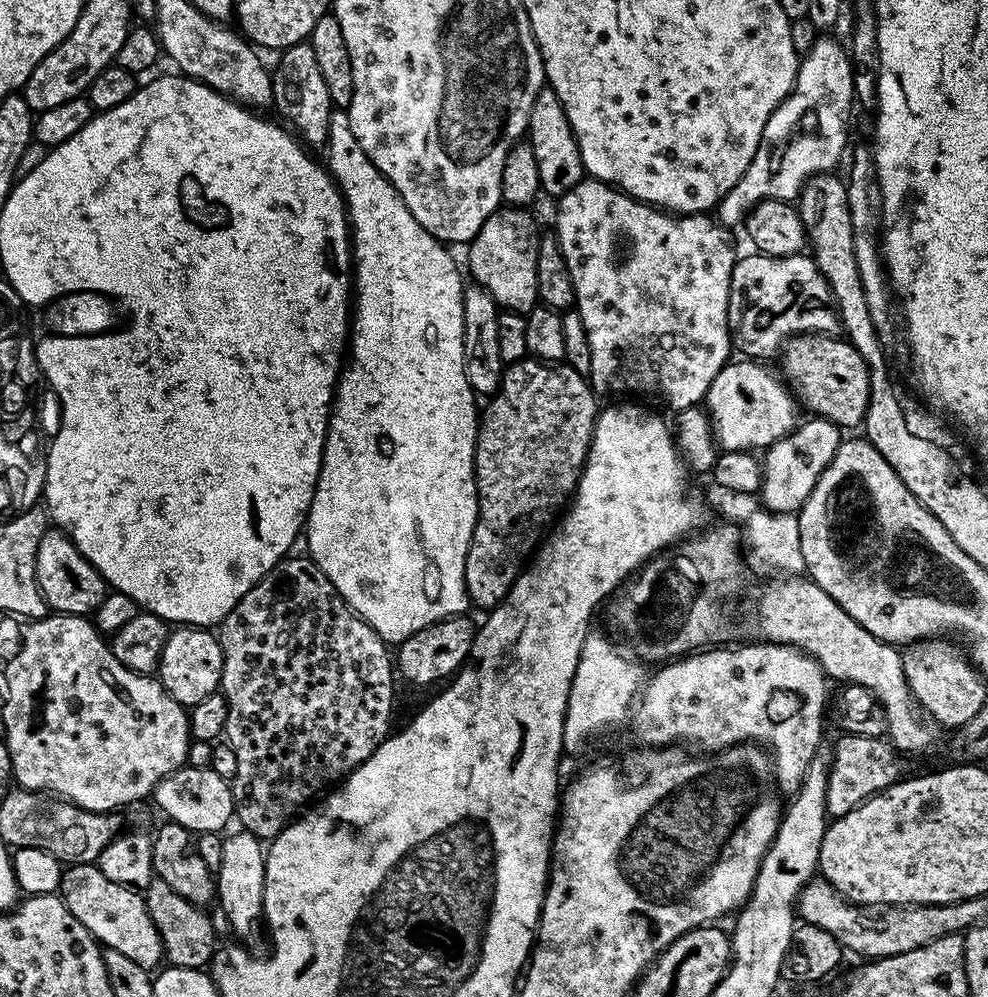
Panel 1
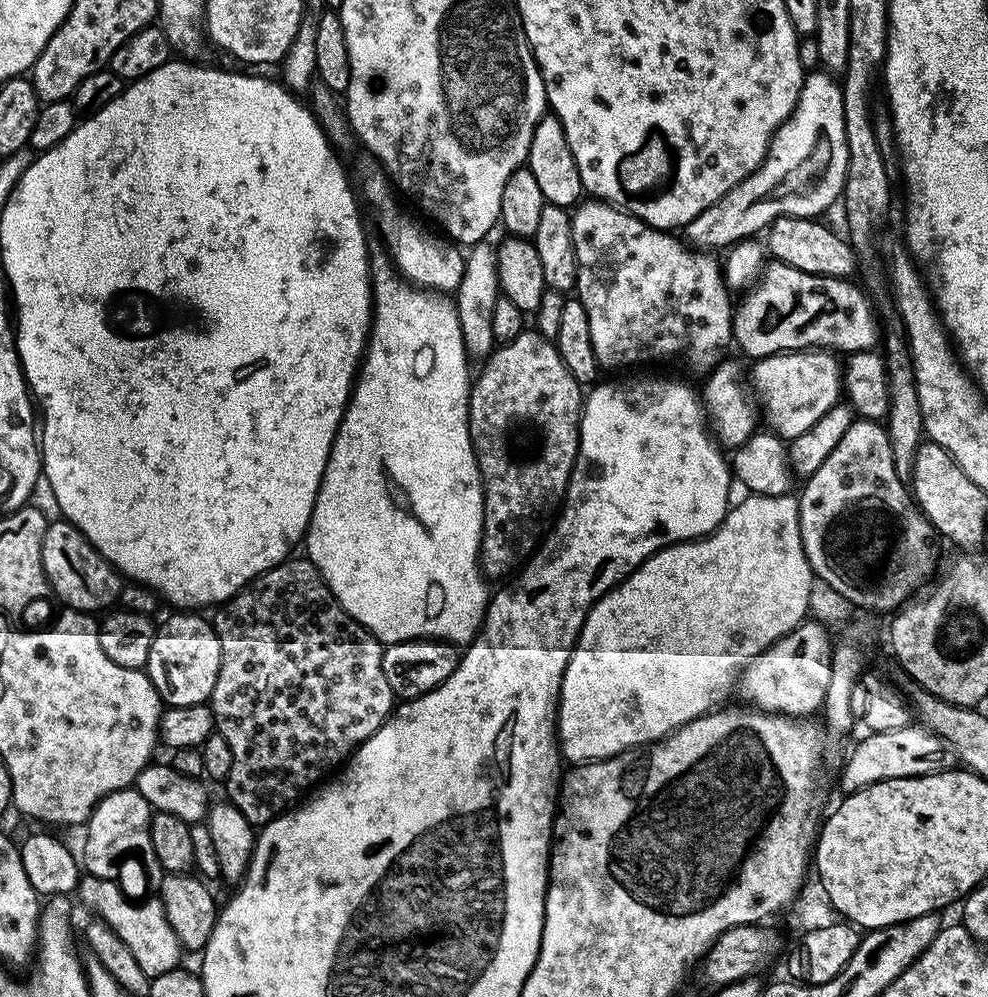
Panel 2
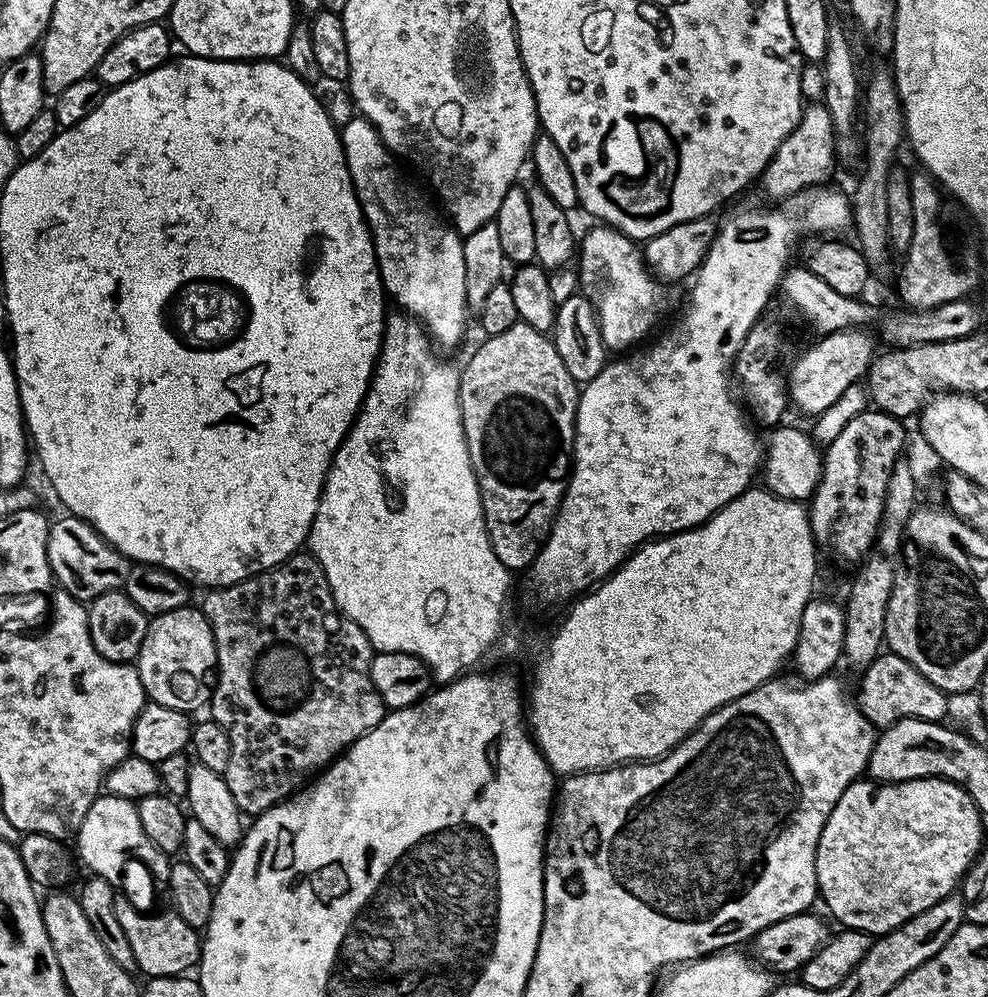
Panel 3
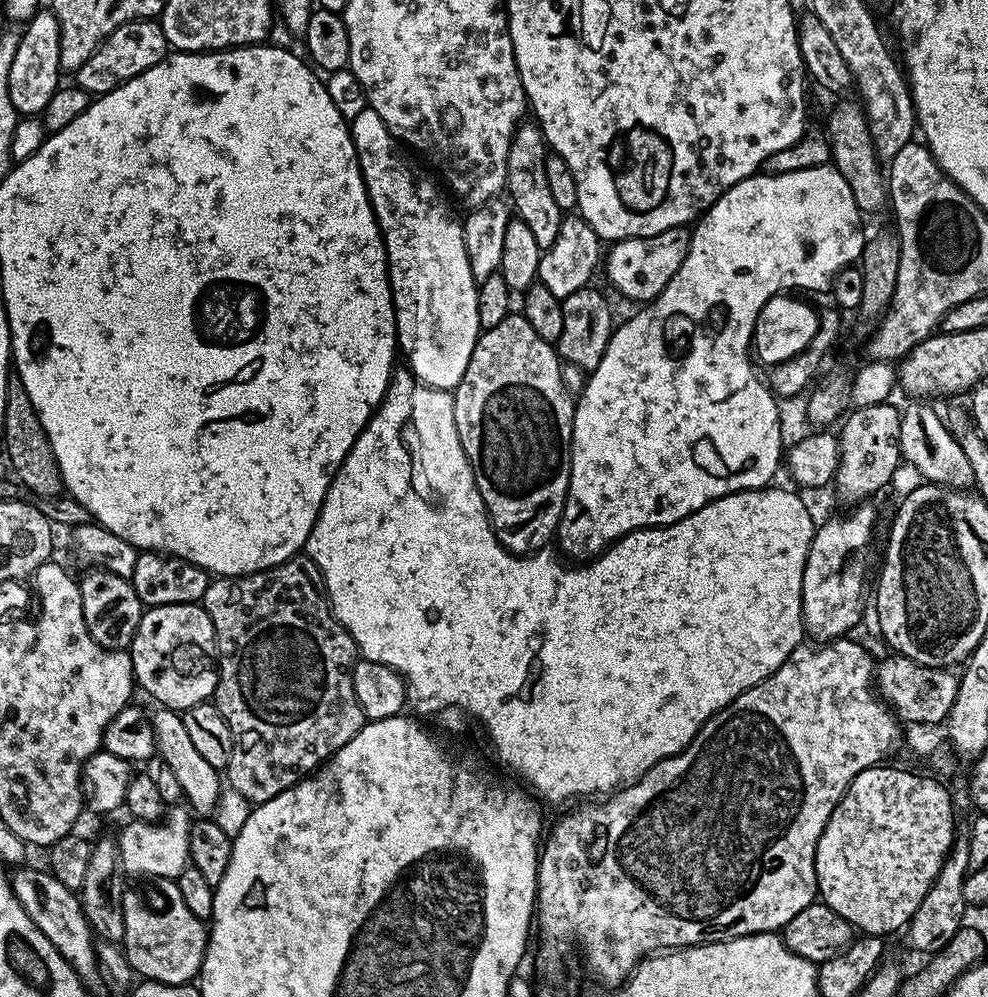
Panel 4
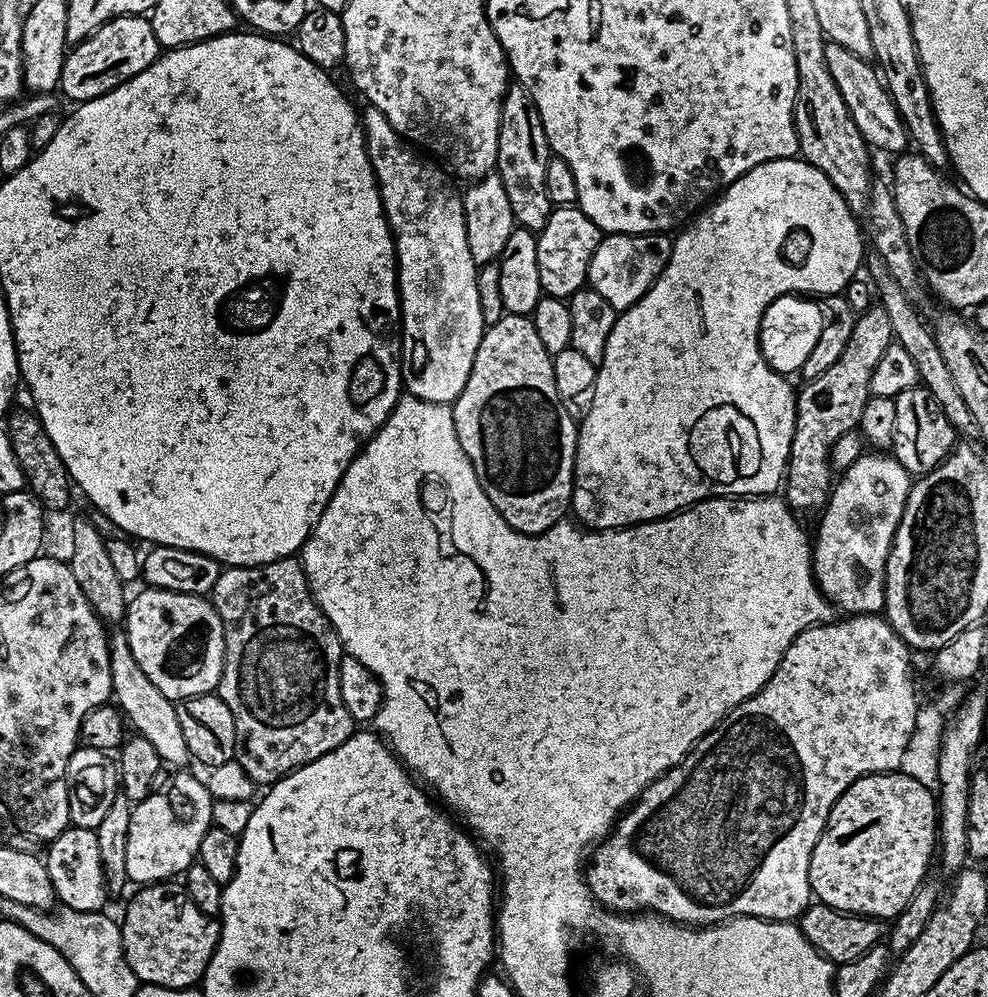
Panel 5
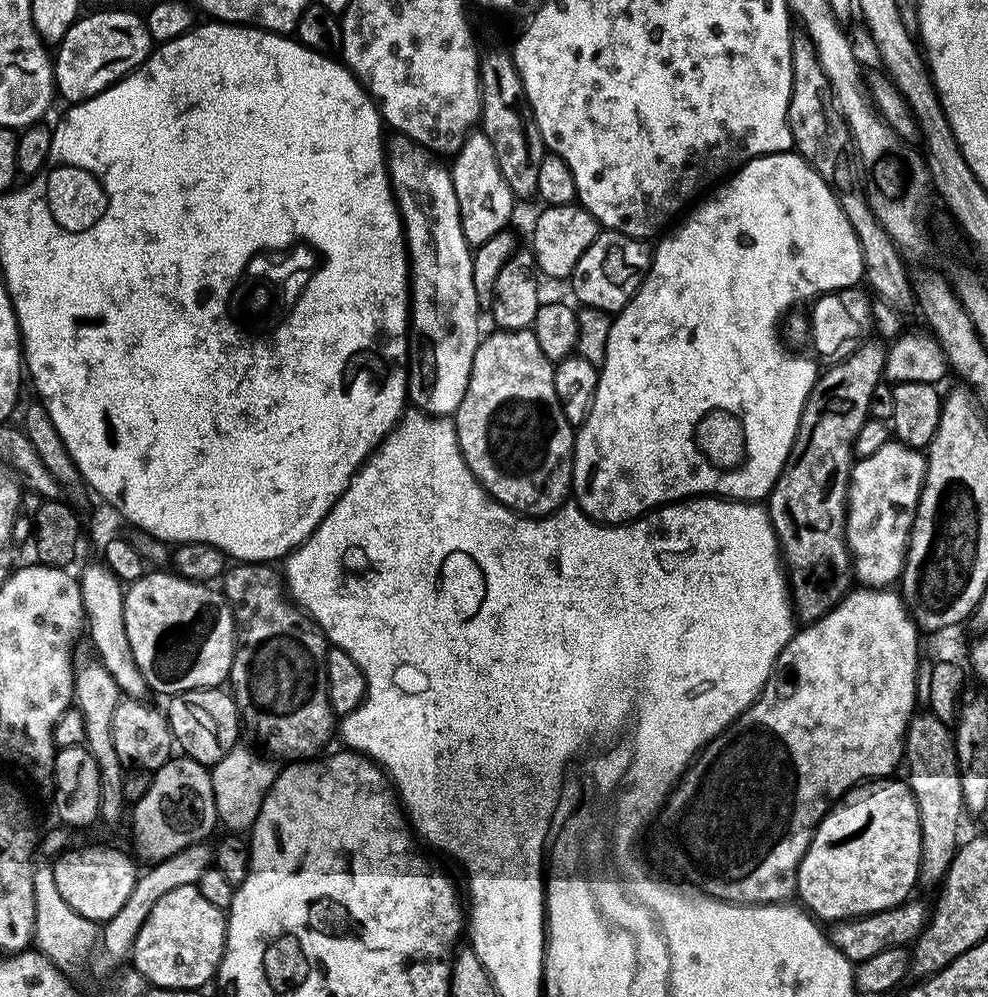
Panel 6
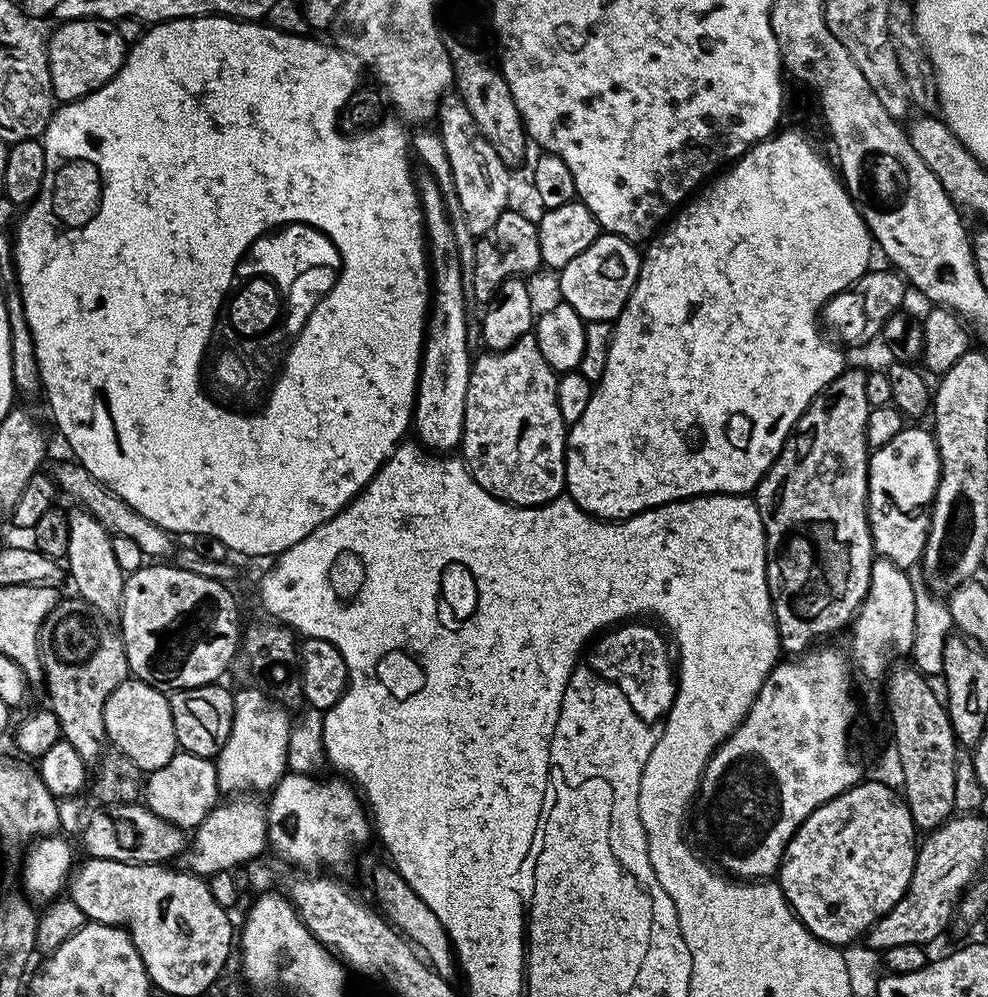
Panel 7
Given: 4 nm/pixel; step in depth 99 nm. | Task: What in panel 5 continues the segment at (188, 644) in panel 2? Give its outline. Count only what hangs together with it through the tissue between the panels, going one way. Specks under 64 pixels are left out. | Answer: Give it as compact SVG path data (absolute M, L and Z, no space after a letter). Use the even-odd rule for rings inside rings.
M161 588L143 591L129 599L126 631L130 650L146 678L173 702L215 693L224 669L224 631L211 599Z

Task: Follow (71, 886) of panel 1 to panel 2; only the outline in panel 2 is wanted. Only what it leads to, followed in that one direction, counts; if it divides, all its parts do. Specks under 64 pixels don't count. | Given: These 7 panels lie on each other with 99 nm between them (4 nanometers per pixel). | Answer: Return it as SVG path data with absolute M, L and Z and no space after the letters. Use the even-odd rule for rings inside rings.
M84 874L79 877L78 895L80 894L81 902L92 914L106 921L110 930L114 930L114 934L118 934L118 938L126 942L138 966L142 966L142 974L155 978L167 972L177 971L181 967L182 949L178 942L178 934L174 934L174 926L166 922L166 910L162 902L159 898L148 898L152 900L135 904L124 897L124 892L118 885L116 880Z

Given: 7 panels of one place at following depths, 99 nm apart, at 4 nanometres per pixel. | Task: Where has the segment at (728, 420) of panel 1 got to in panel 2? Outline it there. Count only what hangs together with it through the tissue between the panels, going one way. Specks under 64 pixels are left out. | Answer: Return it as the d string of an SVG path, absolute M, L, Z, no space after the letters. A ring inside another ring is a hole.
M797 350L795 352L779 352L773 356L761 356L750 368L750 388L762 409L762 416L768 419L767 427L785 442L798 438L798 434L806 434L810 426L814 426L842 396L842 364L837 353L832 350Z

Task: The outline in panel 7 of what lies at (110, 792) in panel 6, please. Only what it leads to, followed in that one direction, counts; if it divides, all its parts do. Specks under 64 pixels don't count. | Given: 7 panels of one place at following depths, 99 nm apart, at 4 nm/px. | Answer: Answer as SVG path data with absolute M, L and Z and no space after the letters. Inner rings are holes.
M61 599L44 619L40 628L40 666L44 670L43 683L48 684L48 700L52 703L49 704L50 710L60 723L61 737L70 742L78 754L82 754L85 764L95 766L106 751L106 698L118 690L121 682L129 679L128 659L124 653L124 641L113 621L85 600L71 599Z

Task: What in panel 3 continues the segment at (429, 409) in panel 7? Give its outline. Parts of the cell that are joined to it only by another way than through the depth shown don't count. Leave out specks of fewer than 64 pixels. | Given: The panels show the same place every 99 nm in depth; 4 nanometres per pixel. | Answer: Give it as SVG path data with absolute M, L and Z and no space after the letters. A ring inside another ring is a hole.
M359 114L353 115L353 120L348 120L339 129L340 145L344 151L344 157L346 158L346 166L350 170L350 178L352 179L352 185L356 187L356 197L360 200L360 209L364 211L364 221L368 224L368 229L372 232L372 241L374 242L374 250L376 251L376 261L380 267L380 281L384 283L384 291L389 297L392 296L396 299L397 309L403 310L412 319L420 321L424 326L424 331L428 333L429 337L437 345L440 344L444 348L452 348L460 339L464 336L464 323L468 320L470 315L470 309L466 302L466 262L462 262L462 254L464 253L464 241L459 232L455 228L451 227L449 221L445 219L439 211L435 212L432 208L427 208L426 205L420 204L424 200L424 196L415 188L412 184L407 184L406 181L400 177L400 172L395 168L395 164L398 164L397 157L392 155L387 146L382 142L382 138L378 134L378 130L365 116Z

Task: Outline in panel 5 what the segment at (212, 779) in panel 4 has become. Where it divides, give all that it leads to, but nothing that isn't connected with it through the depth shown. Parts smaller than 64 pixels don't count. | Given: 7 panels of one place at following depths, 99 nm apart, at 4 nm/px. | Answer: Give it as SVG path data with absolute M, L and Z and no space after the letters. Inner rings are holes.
M124 630L111 633L108 649L110 650L110 676L112 678L112 695L114 697L115 707L119 708L125 721L132 724L137 733L146 738L154 750L158 750L161 761L165 765L173 764L180 768L184 763L189 763L190 757L186 738L182 734L182 726L178 723L178 714L176 713L176 704L146 678L142 666L134 659L134 654L130 650L128 633Z

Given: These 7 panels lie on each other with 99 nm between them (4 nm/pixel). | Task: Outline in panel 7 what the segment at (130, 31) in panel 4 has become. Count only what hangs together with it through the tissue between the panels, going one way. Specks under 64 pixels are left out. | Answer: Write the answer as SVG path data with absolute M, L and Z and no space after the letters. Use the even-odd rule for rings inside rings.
M83 18L74 20L70 24L64 24L60 33L50 40L50 55L52 58L52 95L57 101L71 102L80 100L83 96L97 92L103 84L109 84L120 73L120 68L130 55L130 43L124 37L124 32L119 23L111 20L97 20L95 18Z

